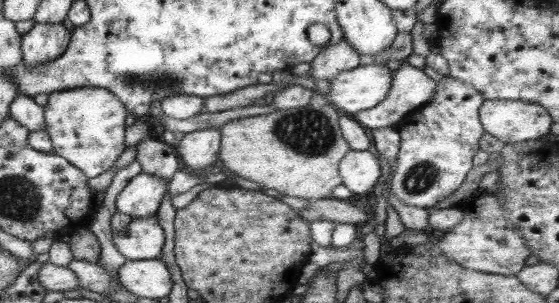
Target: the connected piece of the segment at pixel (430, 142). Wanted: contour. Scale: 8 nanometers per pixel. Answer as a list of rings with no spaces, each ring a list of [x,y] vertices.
[[[444,74],[443,77],[442,81],[436,82],[433,97],[426,104],[409,113],[402,119],[402,124],[396,127],[400,142],[396,168],[390,175],[390,194],[408,206],[430,209],[436,206],[436,202],[449,197],[464,182],[473,167],[472,156],[479,149],[477,142],[483,133],[483,128],[479,123],[478,109],[483,97],[473,89],[473,86],[464,84],[448,74]]]

